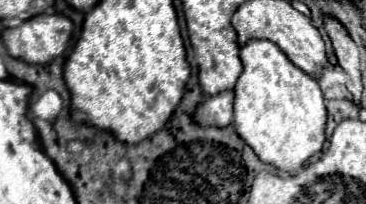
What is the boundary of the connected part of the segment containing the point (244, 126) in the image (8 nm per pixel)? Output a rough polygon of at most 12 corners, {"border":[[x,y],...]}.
{"border":[[270,40],[240,48],[234,128],[298,170],[326,142],[316,78]]}

